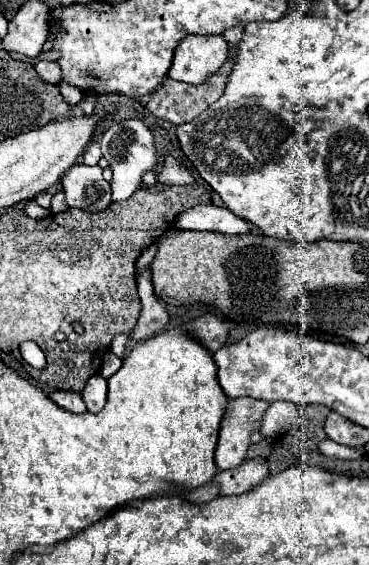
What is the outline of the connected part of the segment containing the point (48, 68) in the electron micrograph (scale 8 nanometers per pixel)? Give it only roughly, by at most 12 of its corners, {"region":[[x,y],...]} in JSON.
{"region":[[39,60],[35,70],[51,84],[61,82],[57,62]]}

